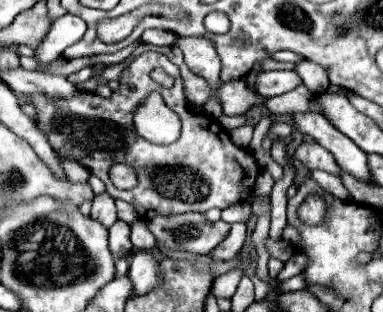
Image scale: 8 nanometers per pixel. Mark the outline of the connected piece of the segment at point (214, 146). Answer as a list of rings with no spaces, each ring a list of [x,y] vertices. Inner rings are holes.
[[[143,52],[125,68],[123,84],[111,98],[103,98],[91,92],[79,92],[73,98],[51,98],[45,94],[31,94],[31,104],[35,106],[35,122],[37,128],[47,136],[51,148],[63,156],[79,162],[87,170],[91,170],[97,178],[101,178],[107,186],[107,192],[113,198],[121,198],[129,202],[141,220],[153,210],[153,214],[169,216],[183,212],[207,212],[209,208],[227,208],[239,202],[239,194],[243,188],[253,188],[257,178],[257,162],[249,150],[237,148],[229,134],[219,128],[217,120],[203,112],[195,112],[185,108],[183,100],[183,82],[179,68],[163,54]],[[161,66],[167,74],[175,78],[175,86],[171,90],[159,86],[151,80],[149,72]],[[127,84],[135,84],[135,90],[129,90]],[[151,92],[161,92],[165,104],[179,114],[183,122],[183,130],[177,142],[169,146],[155,146],[141,136],[137,136],[133,128],[133,110],[137,104]],[[125,162],[131,164],[139,174],[139,184],[133,190],[115,190],[111,184],[107,170],[111,164]]]

